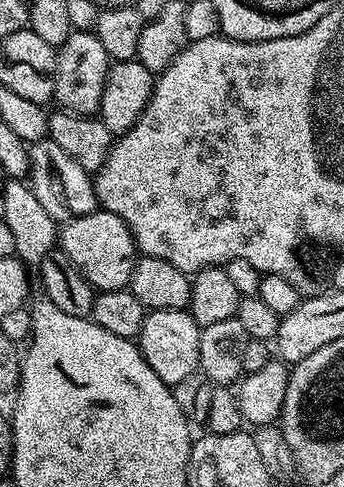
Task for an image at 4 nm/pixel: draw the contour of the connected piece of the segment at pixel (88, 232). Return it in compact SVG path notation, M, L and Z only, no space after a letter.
M99 207L89 215L72 217L58 230L57 245L96 291L117 291L130 286L131 267L137 257L135 240L127 224L109 210Z

